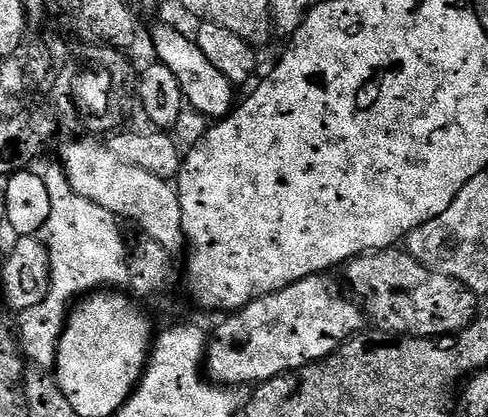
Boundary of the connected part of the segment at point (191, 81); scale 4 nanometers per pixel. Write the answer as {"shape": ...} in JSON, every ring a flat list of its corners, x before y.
{"shape":[[165,23,159,24,158,27,154,26,152,33,160,66,171,69,171,73,179,77,188,106,192,110,194,107,201,115,210,115,213,121,220,121,226,115,232,115,235,110,235,102,233,103,235,85,217,68,216,64,210,61,200,42,196,38,188,39,183,32,176,31]]}

